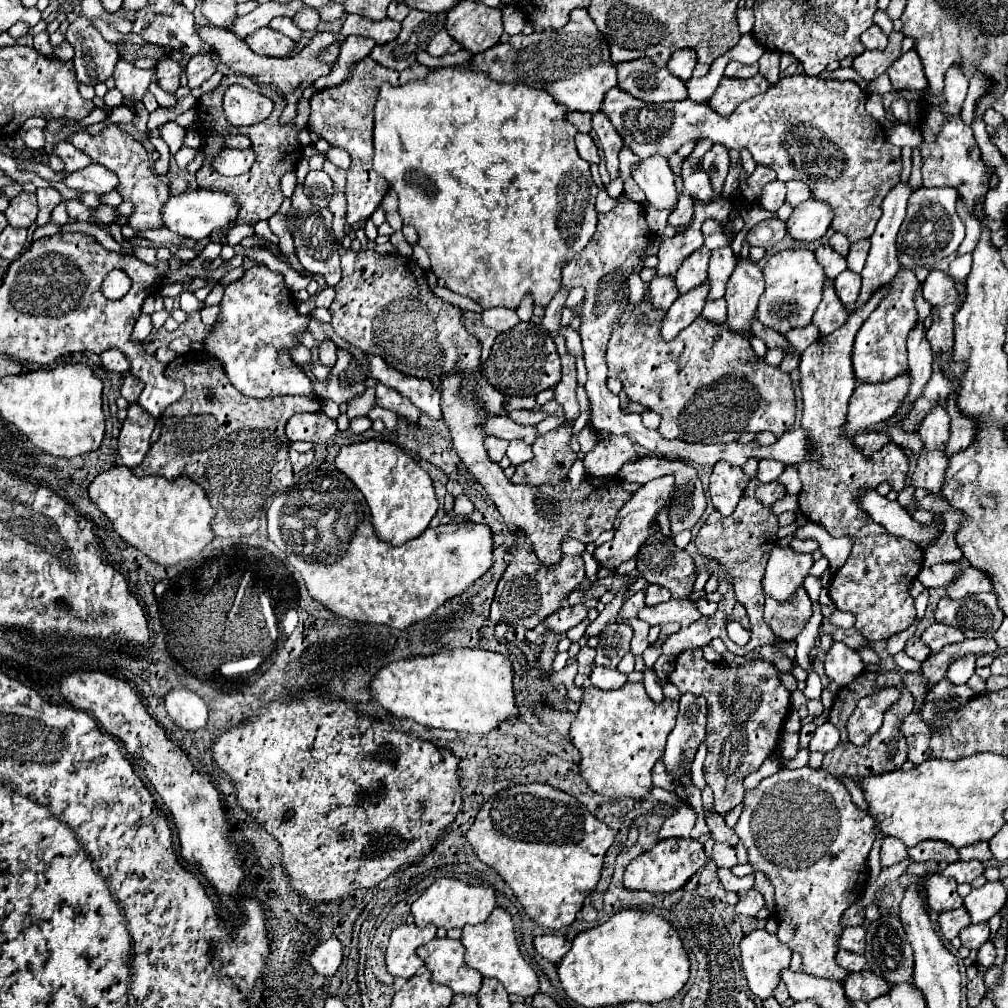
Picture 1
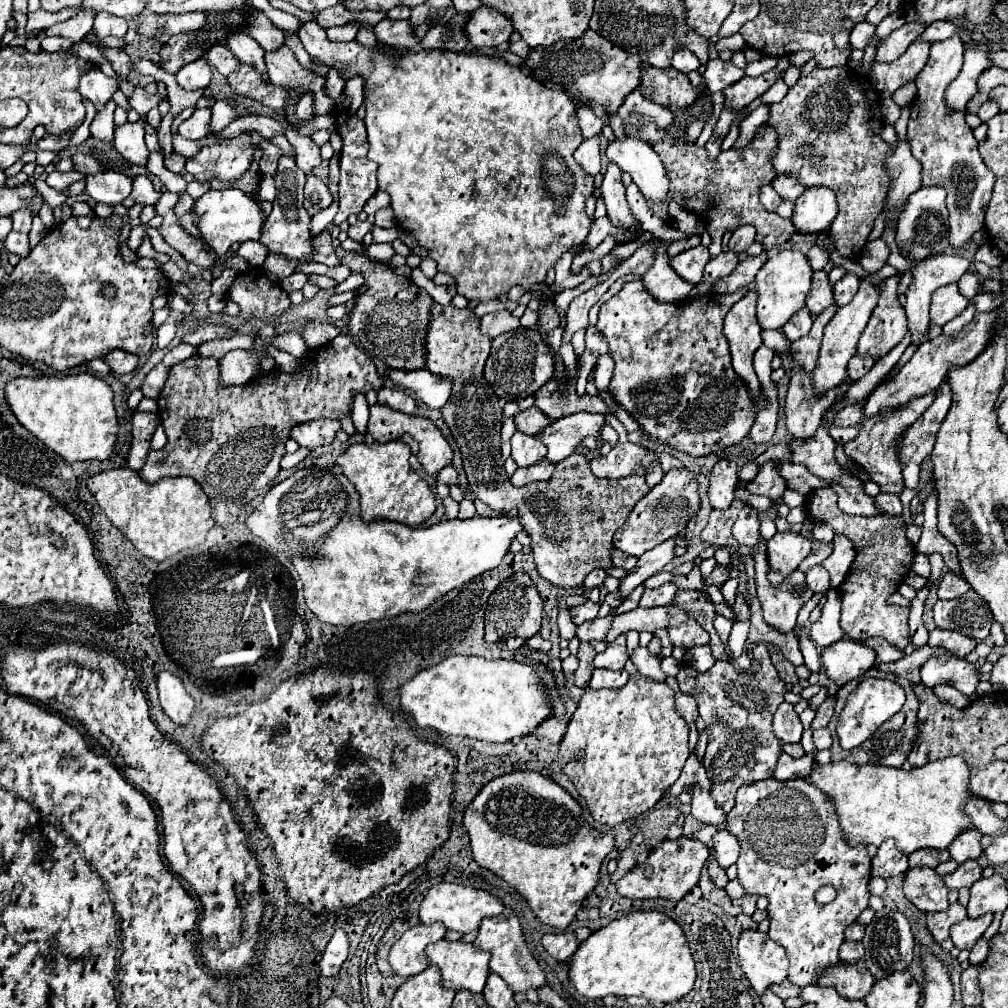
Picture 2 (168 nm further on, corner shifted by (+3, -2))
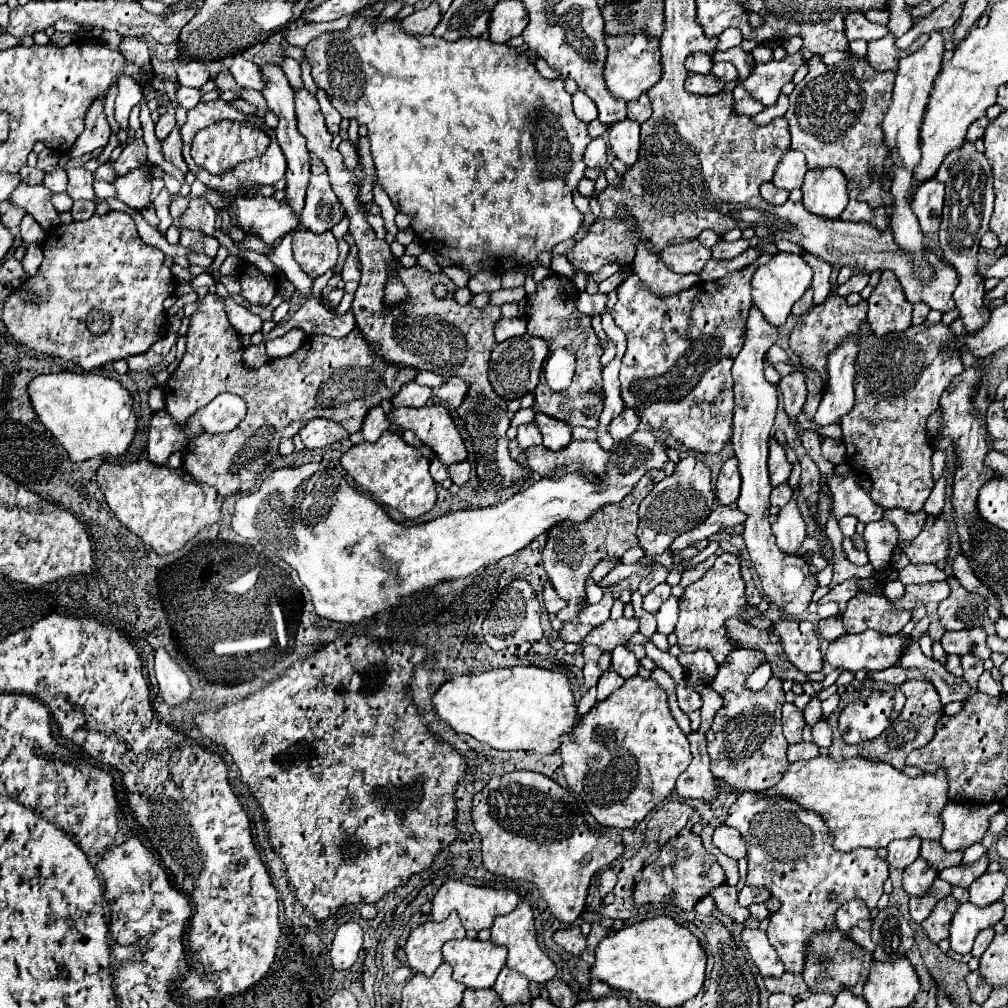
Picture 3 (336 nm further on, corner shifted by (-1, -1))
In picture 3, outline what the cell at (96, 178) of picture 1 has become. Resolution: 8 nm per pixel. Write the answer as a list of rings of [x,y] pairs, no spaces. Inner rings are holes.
[[[147,164],[145,168],[135,168],[125,176],[117,176],[113,182],[117,198],[135,210],[141,210],[143,206],[147,206],[149,192],[151,192],[149,170],[151,170],[151,164]]]

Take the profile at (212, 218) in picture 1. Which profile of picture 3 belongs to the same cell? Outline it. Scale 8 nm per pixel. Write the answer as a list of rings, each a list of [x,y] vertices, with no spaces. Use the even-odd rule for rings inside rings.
[[[195,180],[191,184],[190,192],[193,193],[193,196],[202,195],[207,198],[207,202],[217,210],[217,212],[227,212],[231,218],[235,218],[235,222],[237,222],[237,228],[241,228],[243,232],[247,232],[247,234],[251,234],[251,236],[257,236],[259,240],[263,240],[265,244],[273,244],[275,240],[279,240],[279,238],[283,238],[287,232],[291,232],[291,230],[295,230],[297,226],[299,226],[299,220],[293,216],[293,212],[291,212],[291,208],[287,208],[287,204],[285,202],[279,202],[279,200],[275,200],[275,198],[263,198],[263,196],[257,196],[257,198],[245,198],[245,196],[235,196],[233,200],[231,198],[227,198],[227,196],[219,196],[219,192],[209,192],[207,190],[207,194],[204,194],[204,185]]]

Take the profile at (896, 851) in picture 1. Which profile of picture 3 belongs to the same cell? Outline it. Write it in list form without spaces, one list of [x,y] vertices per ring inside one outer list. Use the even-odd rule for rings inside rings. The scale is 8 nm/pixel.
[[[907,838],[907,840],[893,840],[887,846],[887,862],[893,868],[907,868],[909,864],[913,864],[919,856],[919,846],[921,840],[915,838]]]

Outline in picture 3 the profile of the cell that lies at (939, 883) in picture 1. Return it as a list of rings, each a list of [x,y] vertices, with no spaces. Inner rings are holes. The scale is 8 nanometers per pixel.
[[[917,858],[911,866],[903,870],[903,888],[909,896],[927,896],[933,882],[937,878],[937,870],[931,868],[925,860]]]

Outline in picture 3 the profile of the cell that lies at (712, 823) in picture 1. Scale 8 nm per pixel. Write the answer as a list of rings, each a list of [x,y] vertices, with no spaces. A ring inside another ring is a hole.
[[[693,732],[687,736],[693,752],[693,762],[677,780],[677,794],[681,798],[697,798],[703,802],[711,802],[717,796],[713,774],[709,770],[709,754],[707,754],[707,740],[703,734]]]

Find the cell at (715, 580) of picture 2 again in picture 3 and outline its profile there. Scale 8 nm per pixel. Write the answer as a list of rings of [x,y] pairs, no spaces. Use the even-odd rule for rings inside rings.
[[[723,552],[721,556],[717,556],[713,568],[703,578],[689,584],[685,588],[685,594],[679,598],[679,622],[675,626],[675,634],[681,652],[695,652],[699,648],[705,648],[713,654],[715,662],[721,664],[733,650],[733,644],[725,636],[723,628],[723,622],[731,616],[751,620],[759,616],[759,610],[749,606],[745,600],[745,582],[739,572],[739,560],[733,554]],[[739,608],[749,608],[749,614],[745,614],[745,618],[739,616]]]

